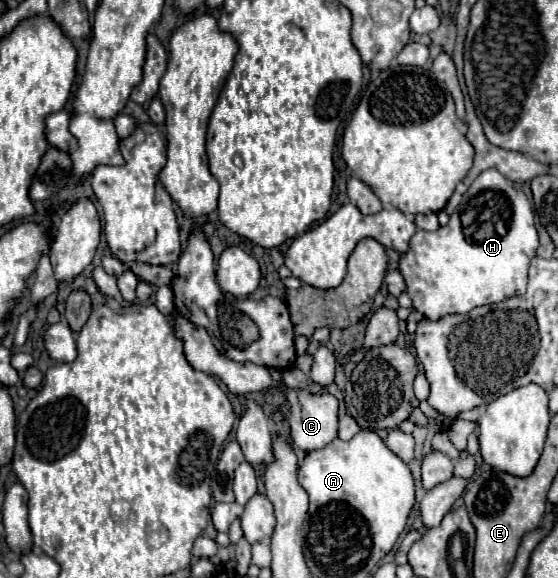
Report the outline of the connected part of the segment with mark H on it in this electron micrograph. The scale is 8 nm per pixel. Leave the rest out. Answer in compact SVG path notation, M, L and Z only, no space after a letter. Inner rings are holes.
M496 169L484 171L468 187L448 225L436 231L416 231L410 247L398 259L406 293L426 319L438 321L450 313L498 303L526 291L526 271L538 249L538 233L528 197ZM466 211L466 235L464 235Z

